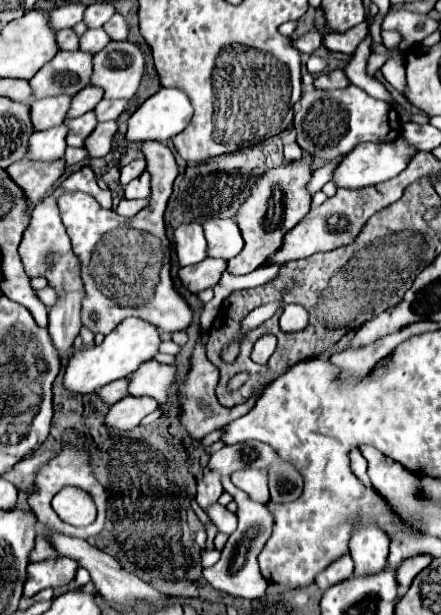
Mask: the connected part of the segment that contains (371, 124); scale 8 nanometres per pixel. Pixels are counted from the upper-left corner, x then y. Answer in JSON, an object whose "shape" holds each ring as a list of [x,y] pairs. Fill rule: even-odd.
{"shape":[[[357,86],[343,90],[307,90],[295,106],[295,132],[297,144],[311,156],[333,162],[343,154],[349,154],[361,142],[385,142],[401,134],[399,114],[383,100],[371,98]]]}

